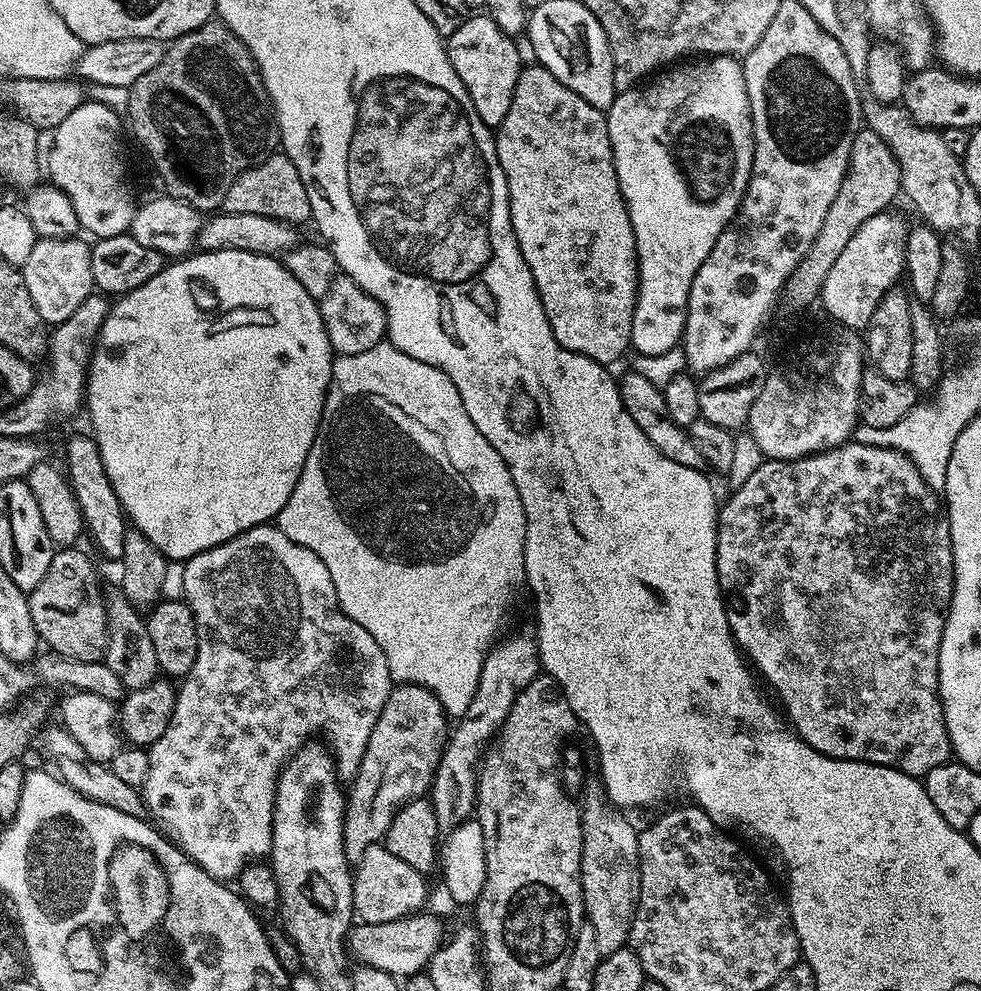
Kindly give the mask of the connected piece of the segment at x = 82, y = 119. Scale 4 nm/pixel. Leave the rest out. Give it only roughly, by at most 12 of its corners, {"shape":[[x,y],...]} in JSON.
{"shape":[[95,98],[51,133],[46,172],[93,237],[137,205],[120,120]]}

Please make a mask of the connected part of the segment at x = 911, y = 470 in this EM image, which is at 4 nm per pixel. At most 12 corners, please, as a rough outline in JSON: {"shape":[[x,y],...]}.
{"shape":[[895,448],[762,462],[736,646],[815,752],[949,763],[942,500]]}

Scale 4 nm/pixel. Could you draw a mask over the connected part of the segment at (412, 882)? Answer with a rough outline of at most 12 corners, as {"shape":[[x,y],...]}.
{"shape":[[383,846],[367,848],[352,877],[361,924],[417,915],[425,873]]}

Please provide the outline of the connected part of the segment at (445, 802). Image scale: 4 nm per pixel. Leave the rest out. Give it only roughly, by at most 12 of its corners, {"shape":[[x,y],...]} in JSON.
{"shape":[[531,635],[501,639],[432,780],[441,833],[476,811],[481,759],[538,676]]}

